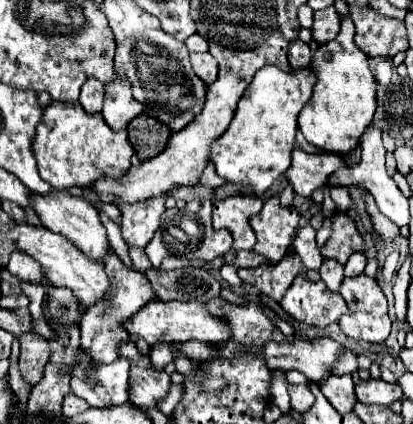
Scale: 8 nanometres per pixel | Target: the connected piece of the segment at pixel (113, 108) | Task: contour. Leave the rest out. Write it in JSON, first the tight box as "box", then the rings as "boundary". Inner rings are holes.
{"box":[103,75,145,131],"boundary":[[[115,75],[111,83],[105,85],[105,103],[103,103],[103,119],[113,131],[125,129],[133,117],[145,111],[145,103],[135,101],[133,85],[129,79]]]}

